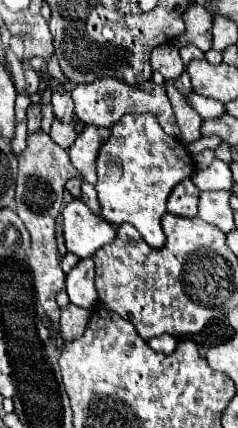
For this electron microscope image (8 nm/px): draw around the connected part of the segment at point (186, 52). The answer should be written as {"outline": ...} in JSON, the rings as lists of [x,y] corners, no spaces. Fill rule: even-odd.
{"outline":[[[187,45],[187,47],[181,49],[181,59],[183,59],[185,67],[187,67],[189,61],[193,61],[193,59],[203,59],[203,55],[205,55],[205,53],[203,53],[199,47],[195,47],[195,45]]]}

